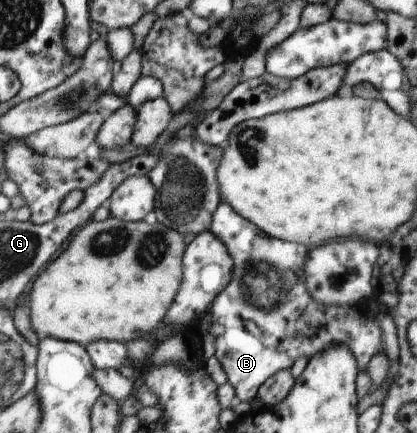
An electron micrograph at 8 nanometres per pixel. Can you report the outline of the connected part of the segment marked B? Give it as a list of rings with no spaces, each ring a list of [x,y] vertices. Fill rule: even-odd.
[[[226,202],[219,203],[208,229],[224,244],[234,264],[231,281],[212,299],[208,312],[210,334],[214,336],[213,355],[233,388],[235,402],[249,403],[269,376],[290,368],[298,356],[320,356],[332,344],[344,344],[356,356],[360,370],[365,370],[374,354],[384,353],[378,326],[381,314],[372,312],[367,302],[326,306],[306,292],[304,258],[312,248],[270,238]]]

